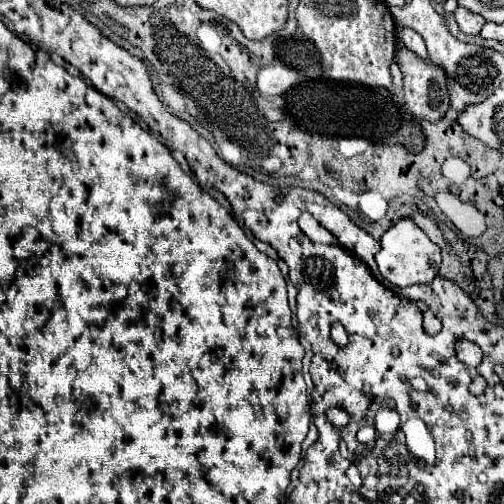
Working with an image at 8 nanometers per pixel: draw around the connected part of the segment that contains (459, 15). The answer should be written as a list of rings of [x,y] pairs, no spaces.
[[[457,6],[457,10],[455,10],[453,16],[455,16],[455,20],[459,24],[459,30],[463,34],[479,34],[481,28],[483,28],[483,24],[485,24],[485,20],[479,14],[473,14],[473,12],[465,10],[463,6]]]

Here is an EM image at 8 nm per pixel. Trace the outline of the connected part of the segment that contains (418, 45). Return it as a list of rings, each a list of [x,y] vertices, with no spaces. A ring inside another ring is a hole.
[[[403,28],[401,32],[399,32],[399,40],[401,40],[401,44],[407,48],[407,50],[411,50],[411,52],[415,52],[419,58],[427,58],[427,48],[425,48],[425,40],[421,38],[421,34],[417,34],[415,30],[411,30],[411,28]]]

